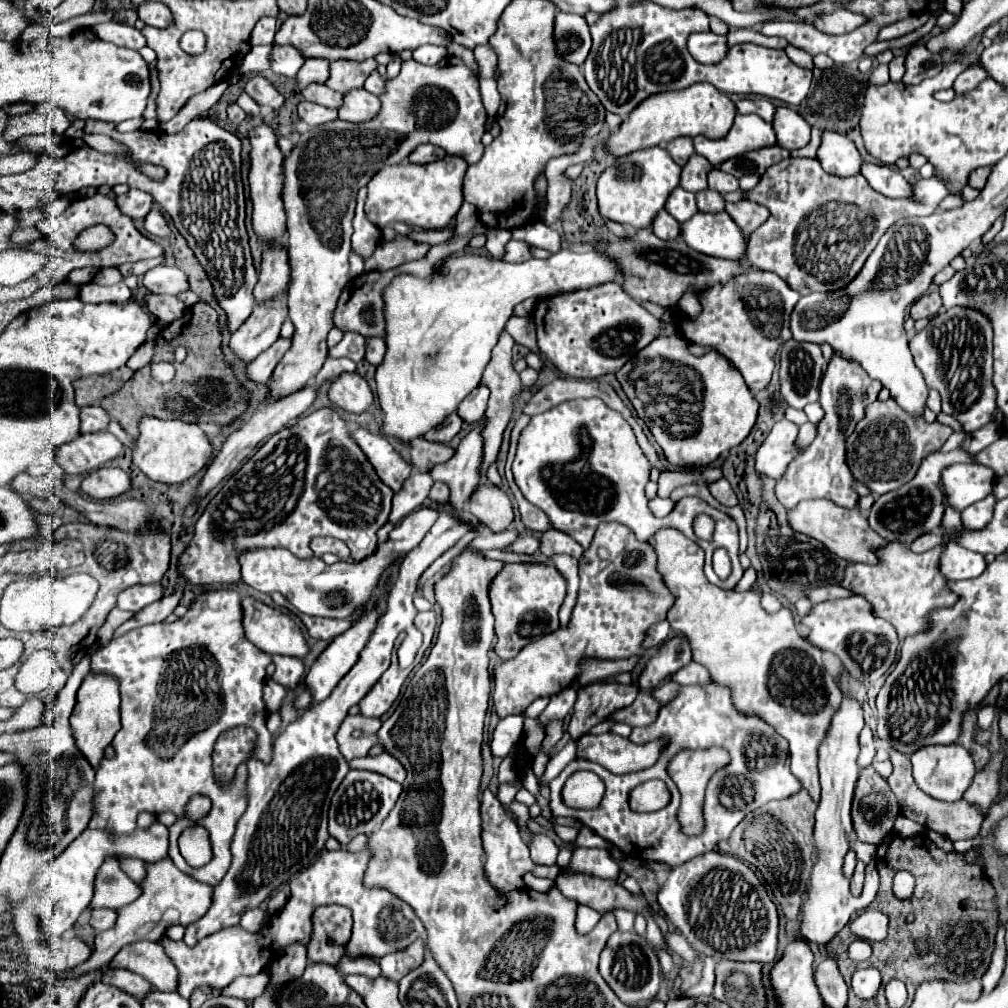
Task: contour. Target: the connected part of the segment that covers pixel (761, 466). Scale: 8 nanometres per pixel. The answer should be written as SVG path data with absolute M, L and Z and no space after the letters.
M787 420L777 422L755 454L755 470L775 480L781 478L787 470L787 464L795 458L793 450L795 438L797 426L793 422Z

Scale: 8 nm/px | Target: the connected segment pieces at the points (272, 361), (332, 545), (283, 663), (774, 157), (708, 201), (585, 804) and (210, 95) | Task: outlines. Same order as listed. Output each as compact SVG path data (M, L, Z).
M279 336L273 346L269 346L265 352L261 352L261 356L257 356L257 360L253 360L247 366L249 378L253 382L267 382L271 378L275 366L279 364L279 360L283 358L283 354L289 350L289 346L291 346L291 338Z
M313 538L311 540L311 550L315 552L315 556L321 556L325 552L333 552L337 554L341 560L347 560L347 562L353 562L349 558L349 548L345 546L345 542L337 540L337 538Z
M273 656L273 662L275 662L275 672L271 680L285 686L287 690L297 690L305 674L303 662L291 656Z
M775 144L775 146L767 146L761 150L753 150L753 152L745 152L741 156L729 158L719 168L727 174L733 174L735 178L741 178L745 174L763 176L769 166L773 166L785 158L789 158L789 150Z
M703 190L697 194L697 208L699 208L699 212L723 212L725 198L719 192Z
M575 772L563 786L563 804L569 808L595 808L605 792L603 780L593 772Z
M221 80L221 82L217 82L213 88L207 88L205 92L201 92L201 94L197 94L197 96L193 96L183 108L181 108L181 112L175 116L175 118L171 118L169 122L161 122L161 130L163 132L167 132L167 134L175 134L175 132L179 132L185 124L189 124L195 116L201 116L205 110L209 110L209 108L213 108L219 100L221 100L221 96L223 96L223 92L227 90L227 82L225 80Z

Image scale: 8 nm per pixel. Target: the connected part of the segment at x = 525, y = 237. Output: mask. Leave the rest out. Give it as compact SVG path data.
M541 220L525 224L521 228L515 228L513 230L513 238L515 240L523 240L523 242L527 242L531 246L537 246L537 248L549 250L551 254L561 250L561 236L559 236L559 232L555 232L553 228L545 226Z

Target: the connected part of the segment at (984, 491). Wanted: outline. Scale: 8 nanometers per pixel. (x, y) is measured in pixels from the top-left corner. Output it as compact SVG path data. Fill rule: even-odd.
M978 464L951 465L943 470L947 502L957 510L965 510L973 502L991 494L995 478L994 472Z

